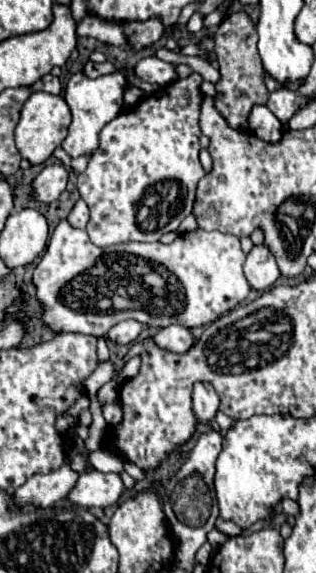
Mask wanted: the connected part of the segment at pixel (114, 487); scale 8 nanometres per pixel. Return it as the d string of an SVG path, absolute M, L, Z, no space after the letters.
M77 454L69 458L69 466L77 470L79 478L73 490L67 494L67 500L81 508L107 508L119 500L125 486L117 474L103 474L95 470L87 454Z

